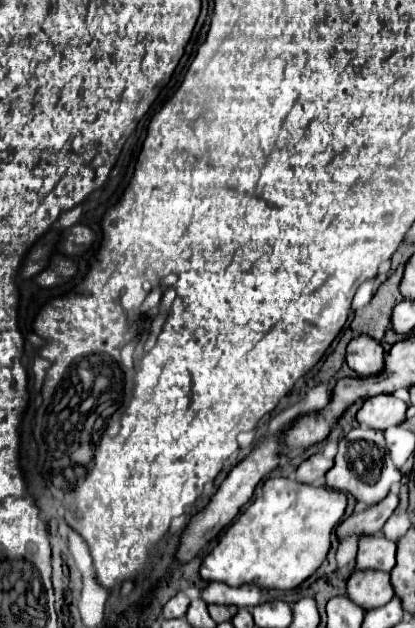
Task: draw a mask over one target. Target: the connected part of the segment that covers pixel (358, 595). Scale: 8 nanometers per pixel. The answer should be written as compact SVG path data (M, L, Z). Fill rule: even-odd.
M354 571L348 579L348 597L362 609L374 609L386 605L394 597L390 573L382 571Z

